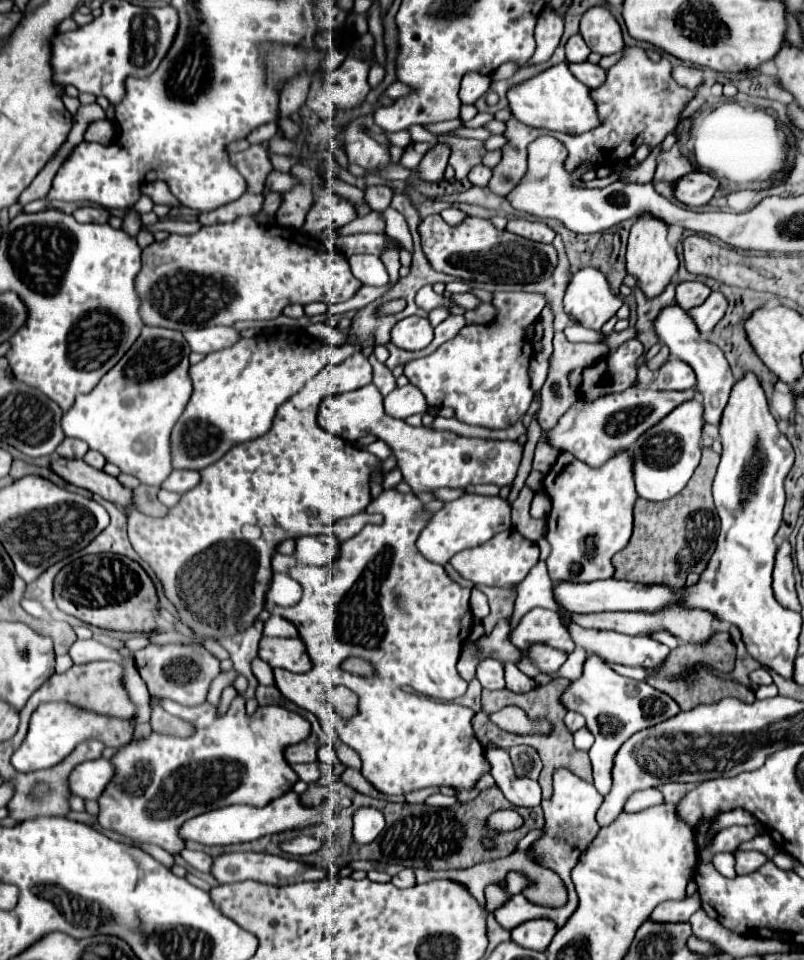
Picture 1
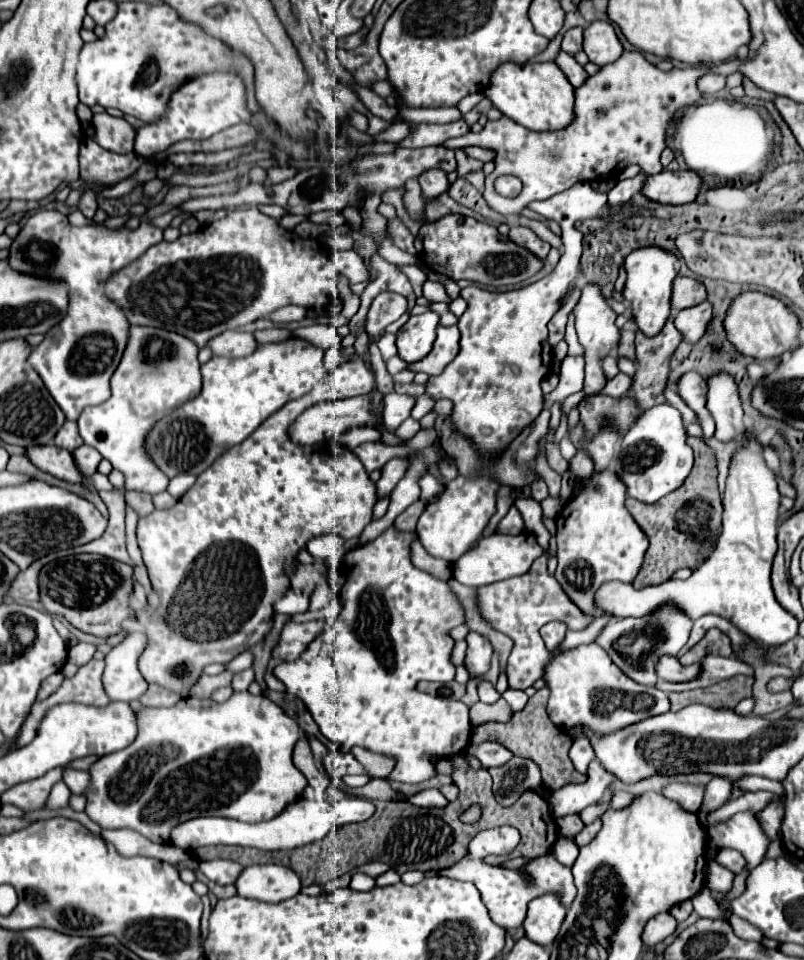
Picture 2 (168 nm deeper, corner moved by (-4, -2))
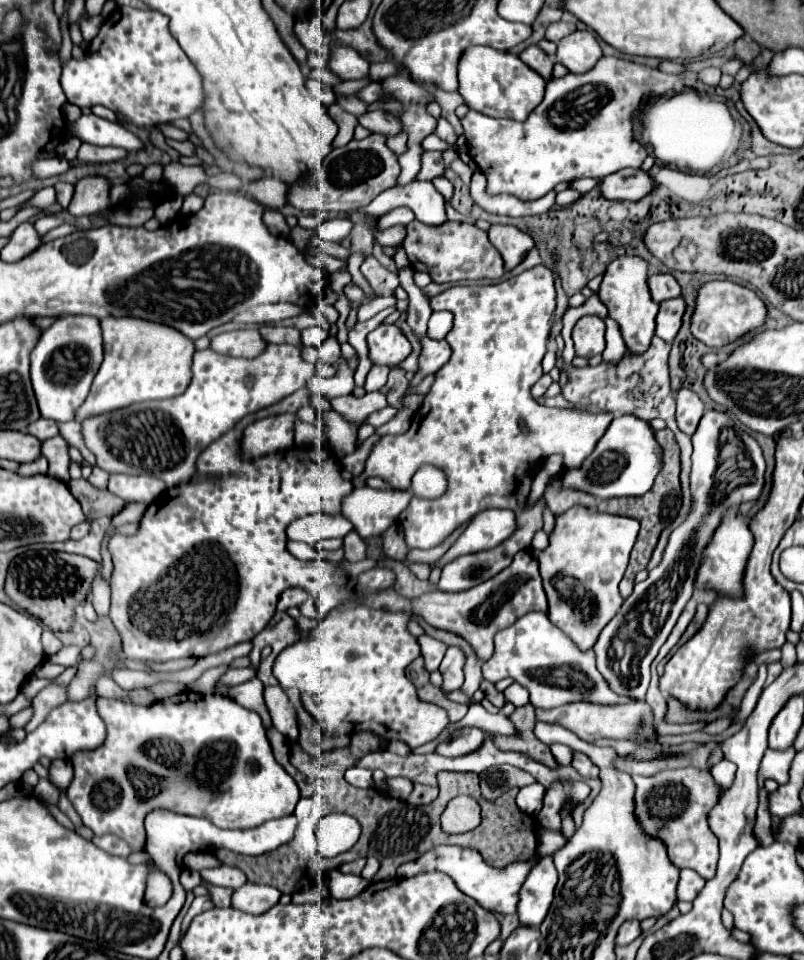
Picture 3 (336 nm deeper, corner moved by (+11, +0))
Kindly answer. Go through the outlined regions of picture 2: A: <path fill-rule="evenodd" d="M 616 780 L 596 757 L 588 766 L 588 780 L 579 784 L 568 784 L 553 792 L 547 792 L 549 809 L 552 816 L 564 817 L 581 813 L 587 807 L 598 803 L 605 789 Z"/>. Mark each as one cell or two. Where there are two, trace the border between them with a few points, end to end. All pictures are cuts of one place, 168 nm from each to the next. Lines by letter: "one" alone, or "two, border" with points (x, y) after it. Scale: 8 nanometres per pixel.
A: one

